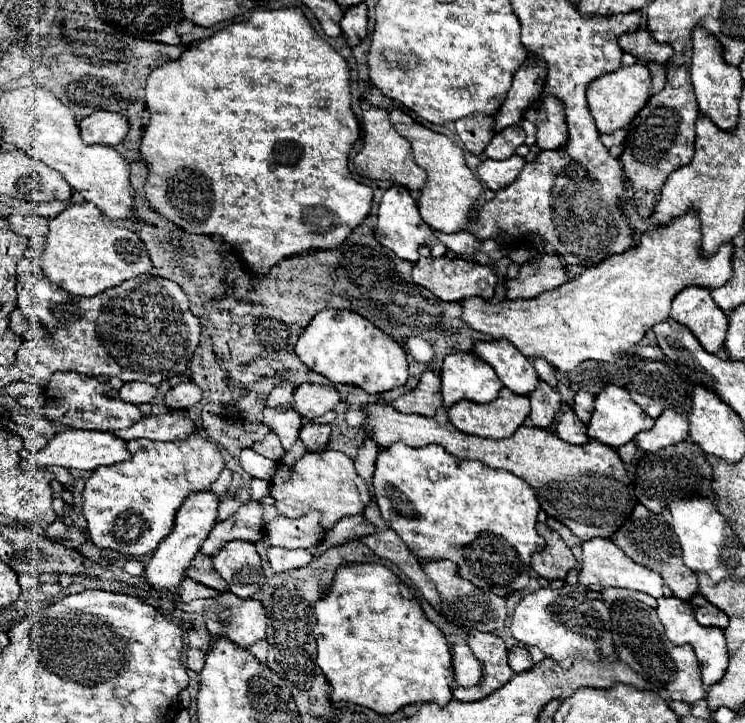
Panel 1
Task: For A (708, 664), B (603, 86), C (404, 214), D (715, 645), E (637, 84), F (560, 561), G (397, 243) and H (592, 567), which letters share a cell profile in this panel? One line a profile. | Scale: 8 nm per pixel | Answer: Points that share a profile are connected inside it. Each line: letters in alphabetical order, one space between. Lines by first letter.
A D
B E
C G
F
H

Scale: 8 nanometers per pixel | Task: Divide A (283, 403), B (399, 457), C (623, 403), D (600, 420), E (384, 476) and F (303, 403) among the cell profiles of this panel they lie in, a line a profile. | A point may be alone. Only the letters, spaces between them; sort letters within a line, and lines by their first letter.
A
B E
C D
F

